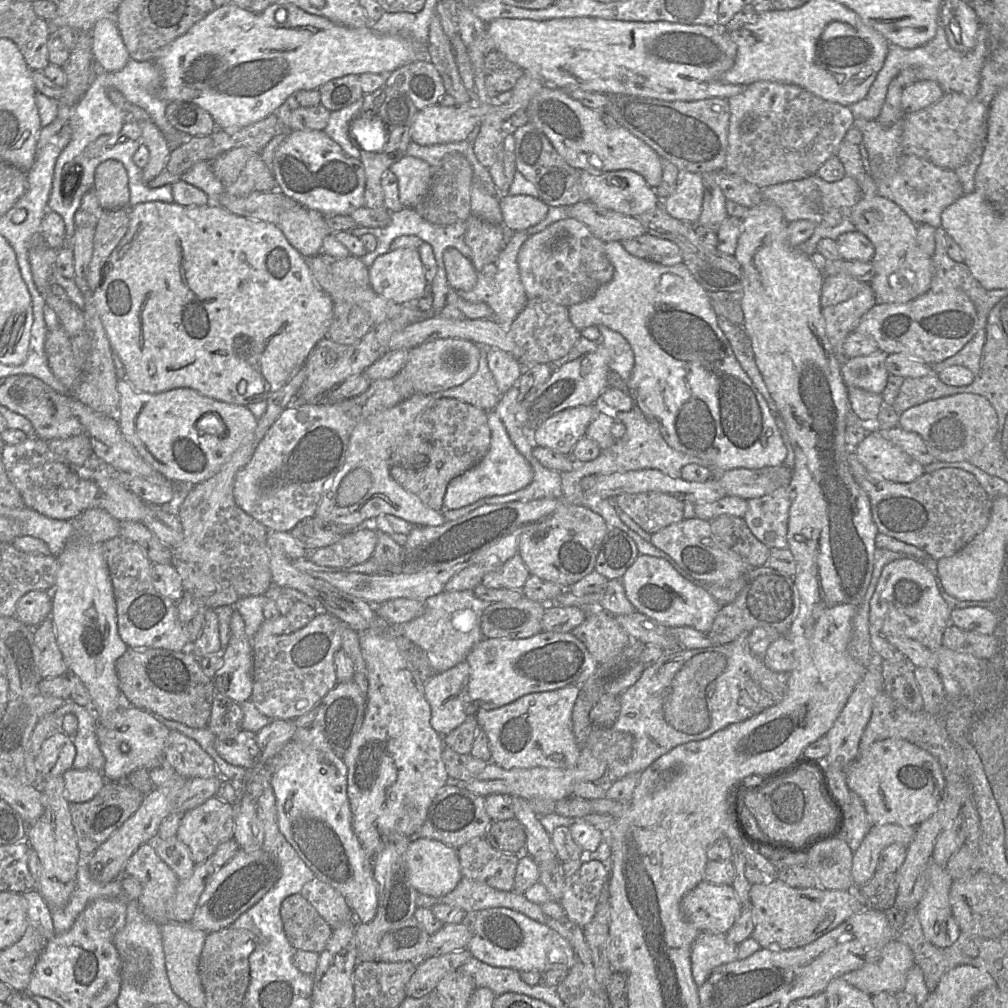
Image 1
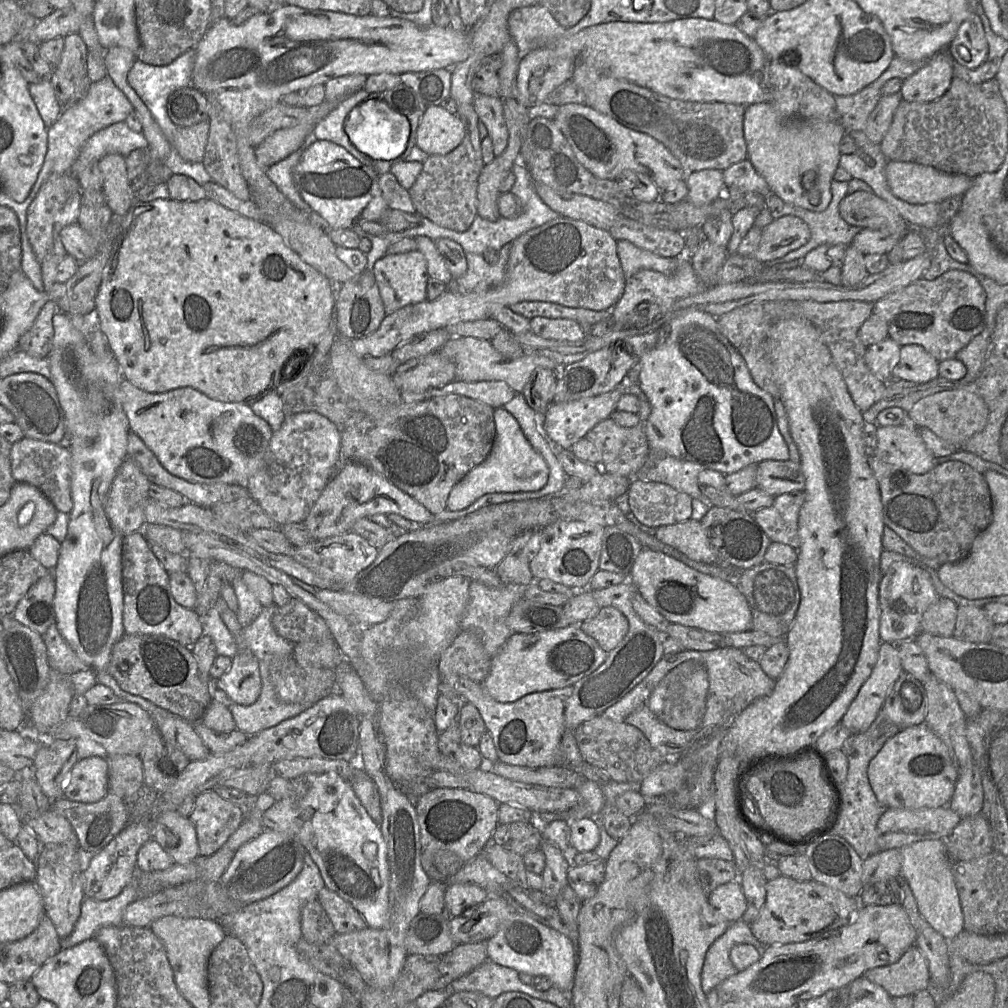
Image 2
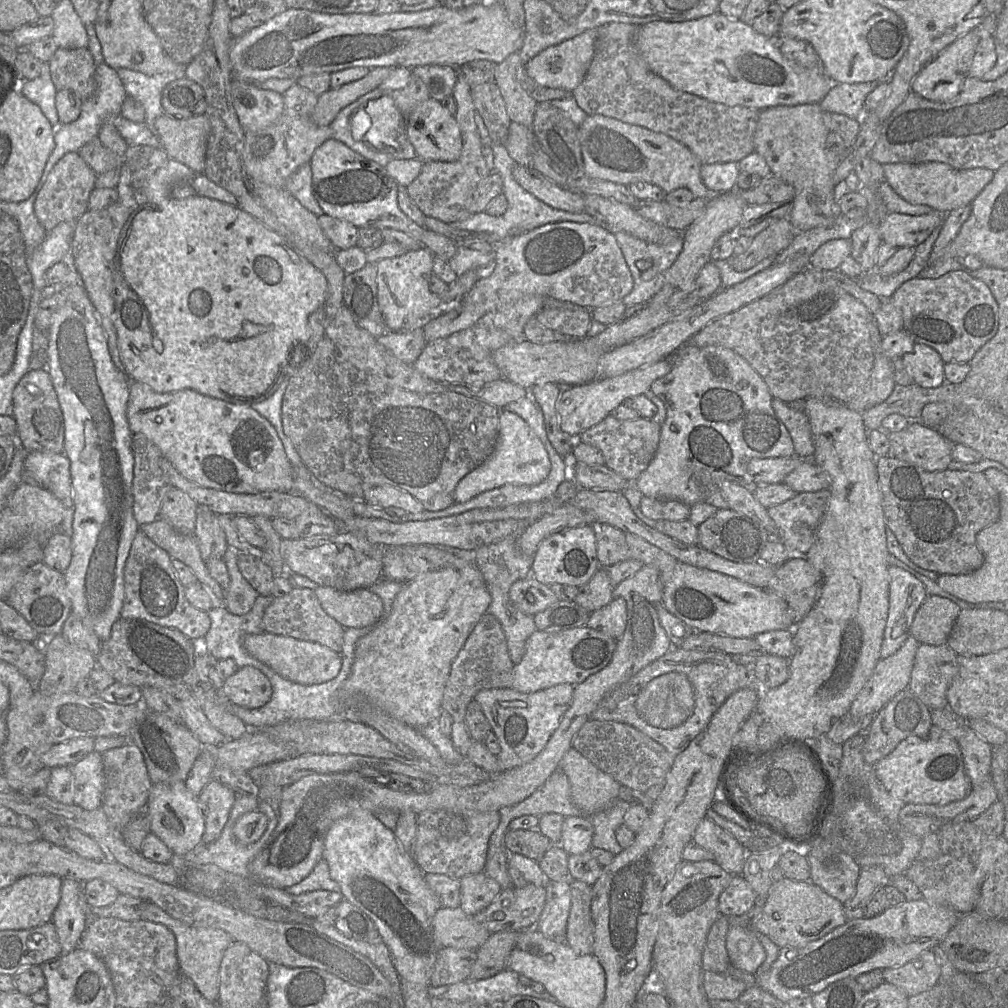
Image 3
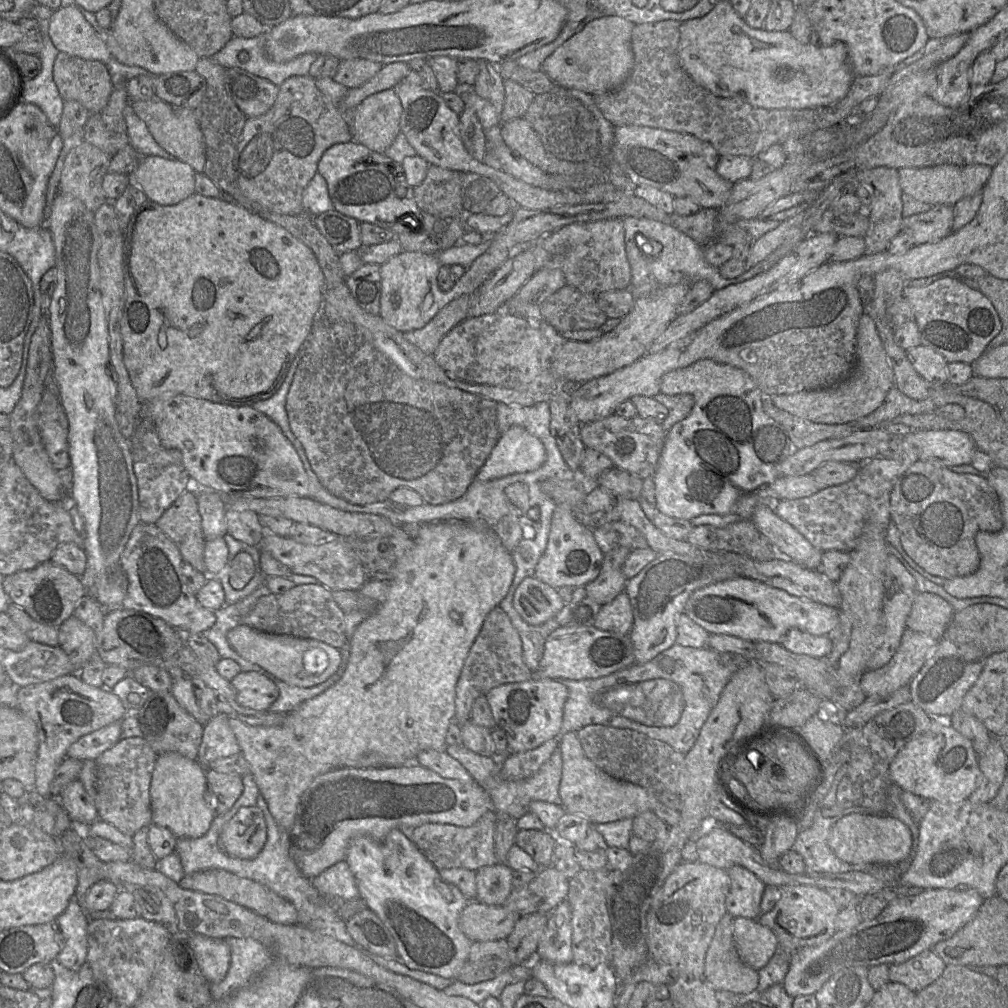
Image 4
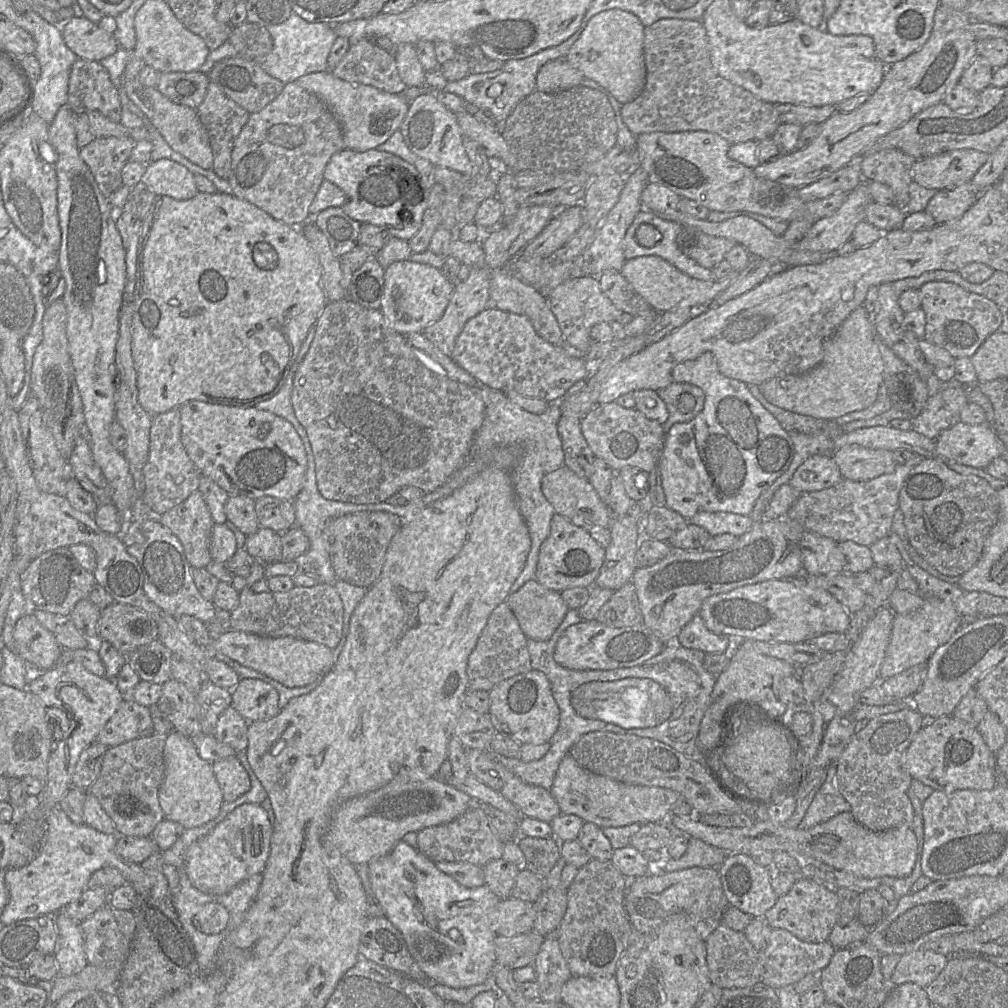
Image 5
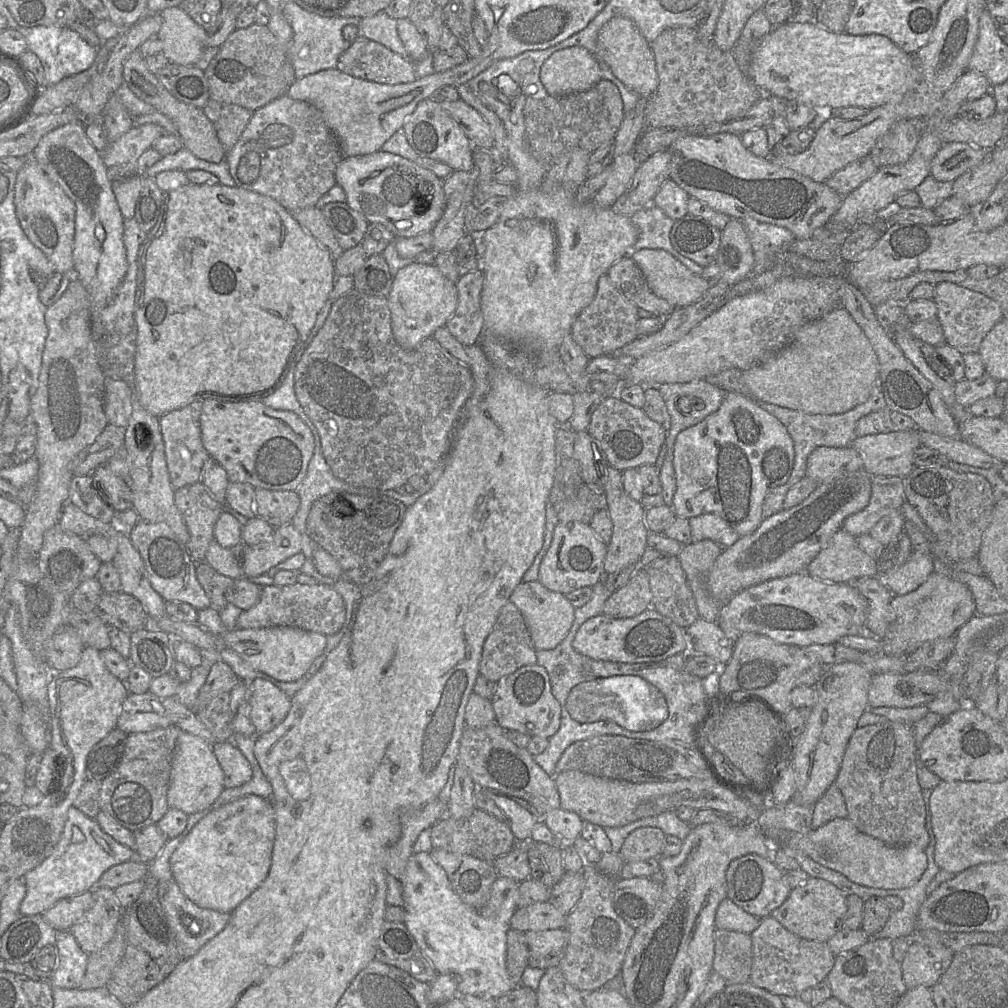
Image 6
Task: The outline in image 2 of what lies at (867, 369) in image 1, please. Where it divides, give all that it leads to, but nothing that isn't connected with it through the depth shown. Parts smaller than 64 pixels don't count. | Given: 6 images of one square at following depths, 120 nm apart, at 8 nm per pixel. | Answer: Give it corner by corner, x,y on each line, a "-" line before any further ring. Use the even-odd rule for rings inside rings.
890,337
868,346
865,352
865,363
874,376
884,381
892,373
898,362
901,346

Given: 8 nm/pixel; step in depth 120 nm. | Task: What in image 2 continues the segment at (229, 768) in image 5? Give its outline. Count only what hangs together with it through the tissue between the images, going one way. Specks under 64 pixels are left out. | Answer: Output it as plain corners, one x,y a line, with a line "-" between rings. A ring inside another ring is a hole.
213,788
196,795
193,811
188,817
196,830
199,856
209,857
220,850
239,827
243,810
220,797

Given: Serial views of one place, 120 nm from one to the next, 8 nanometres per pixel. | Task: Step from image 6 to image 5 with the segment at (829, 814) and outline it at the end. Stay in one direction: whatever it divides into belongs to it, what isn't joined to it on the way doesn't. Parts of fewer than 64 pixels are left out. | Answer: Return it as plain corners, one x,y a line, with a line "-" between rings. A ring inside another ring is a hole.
837,764
827,768
827,776
809,806
799,829
811,826
817,821
827,821
842,812
851,812
851,805
845,800
837,784

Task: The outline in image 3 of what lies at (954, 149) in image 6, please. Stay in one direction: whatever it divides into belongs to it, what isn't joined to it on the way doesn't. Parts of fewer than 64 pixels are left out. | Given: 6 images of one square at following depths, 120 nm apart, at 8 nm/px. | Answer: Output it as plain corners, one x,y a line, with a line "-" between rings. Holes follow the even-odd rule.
941,162
891,163
882,166
884,177
895,193
912,204
926,205
941,213
971,204
994,174
987,168
955,169

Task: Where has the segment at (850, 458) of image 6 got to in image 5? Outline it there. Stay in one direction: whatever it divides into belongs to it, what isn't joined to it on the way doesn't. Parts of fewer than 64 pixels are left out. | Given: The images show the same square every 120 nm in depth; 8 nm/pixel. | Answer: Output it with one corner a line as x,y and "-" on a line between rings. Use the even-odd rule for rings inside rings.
815,454
799,465
788,483
800,493
807,493
831,487
842,479
832,454

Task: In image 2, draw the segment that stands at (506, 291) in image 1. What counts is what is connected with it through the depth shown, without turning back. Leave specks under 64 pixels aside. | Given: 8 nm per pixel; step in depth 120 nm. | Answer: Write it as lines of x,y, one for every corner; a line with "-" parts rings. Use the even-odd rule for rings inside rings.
512,243
505,244
499,251
497,262
488,264
482,255
467,253
467,271
455,279
456,291
468,293
499,285
505,277

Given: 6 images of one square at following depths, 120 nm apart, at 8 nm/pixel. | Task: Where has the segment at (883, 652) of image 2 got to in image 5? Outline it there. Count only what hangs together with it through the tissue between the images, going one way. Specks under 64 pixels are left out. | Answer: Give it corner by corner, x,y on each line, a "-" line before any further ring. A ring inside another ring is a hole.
925,596
923,605
908,614
896,614
890,642
879,672
879,681
893,677
906,669
927,662
931,655
962,626
963,616
949,602

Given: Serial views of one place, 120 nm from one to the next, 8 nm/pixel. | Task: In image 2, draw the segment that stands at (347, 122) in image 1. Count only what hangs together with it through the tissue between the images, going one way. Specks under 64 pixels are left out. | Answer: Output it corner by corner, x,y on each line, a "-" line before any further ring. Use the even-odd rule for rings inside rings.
364,89
342,100
323,120
321,120
313,131
316,140
328,140
344,147
351,155
362,163
369,166
373,157
359,151
347,136
344,125
354,108
361,105
370,93

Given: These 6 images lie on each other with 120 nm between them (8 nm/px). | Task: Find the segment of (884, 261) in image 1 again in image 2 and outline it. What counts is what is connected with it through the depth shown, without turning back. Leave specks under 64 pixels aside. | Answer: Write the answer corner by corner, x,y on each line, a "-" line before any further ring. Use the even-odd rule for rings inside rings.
857,191
847,195
839,205
841,217
850,225
863,229
886,230
898,239
897,244
887,253
890,265
903,262
901,240
910,229
909,224
888,202
873,192

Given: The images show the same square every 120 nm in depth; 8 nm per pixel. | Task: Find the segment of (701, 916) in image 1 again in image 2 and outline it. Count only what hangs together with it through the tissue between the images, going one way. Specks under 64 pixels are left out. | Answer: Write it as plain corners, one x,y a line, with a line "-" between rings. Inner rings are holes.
739,878
715,888
708,896
708,903
729,922
742,920
747,902

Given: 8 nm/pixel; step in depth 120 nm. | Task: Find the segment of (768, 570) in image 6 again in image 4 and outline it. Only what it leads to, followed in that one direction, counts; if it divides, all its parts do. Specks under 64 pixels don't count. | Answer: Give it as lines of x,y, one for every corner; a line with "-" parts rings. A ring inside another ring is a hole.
701,552
695,555
658,553
638,574
625,584
633,616
629,632
634,664
644,664
675,644
677,618
683,613
691,594
709,584
742,577
748,556
733,552

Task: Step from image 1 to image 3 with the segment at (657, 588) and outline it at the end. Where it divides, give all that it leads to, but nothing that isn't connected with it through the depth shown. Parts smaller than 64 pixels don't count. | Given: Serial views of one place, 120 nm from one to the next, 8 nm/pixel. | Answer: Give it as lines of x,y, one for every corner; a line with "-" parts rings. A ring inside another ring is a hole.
626,533
626,541
630,558
658,569
663,585
663,606
695,632
754,638
763,632
792,630
795,627
791,610
778,595
720,572
680,562
637,535

